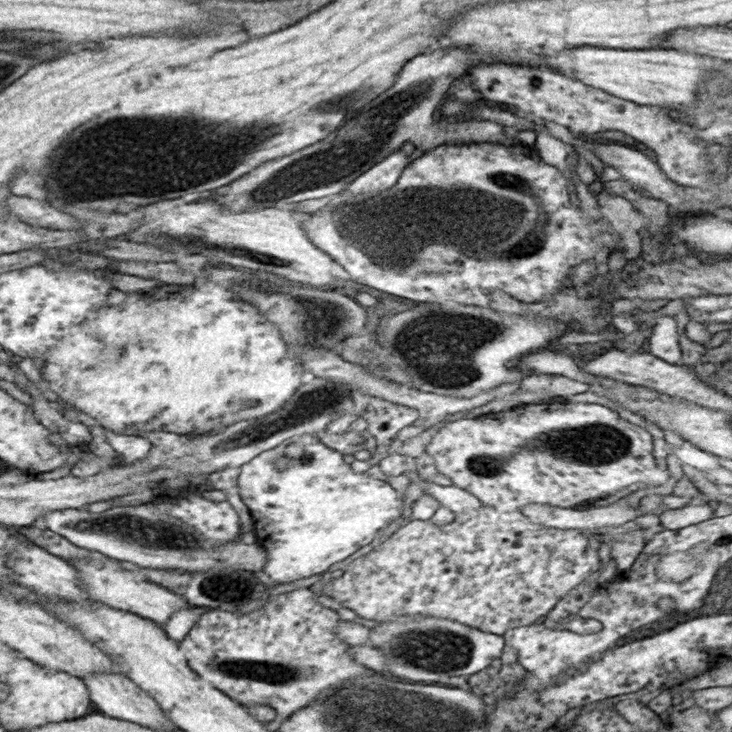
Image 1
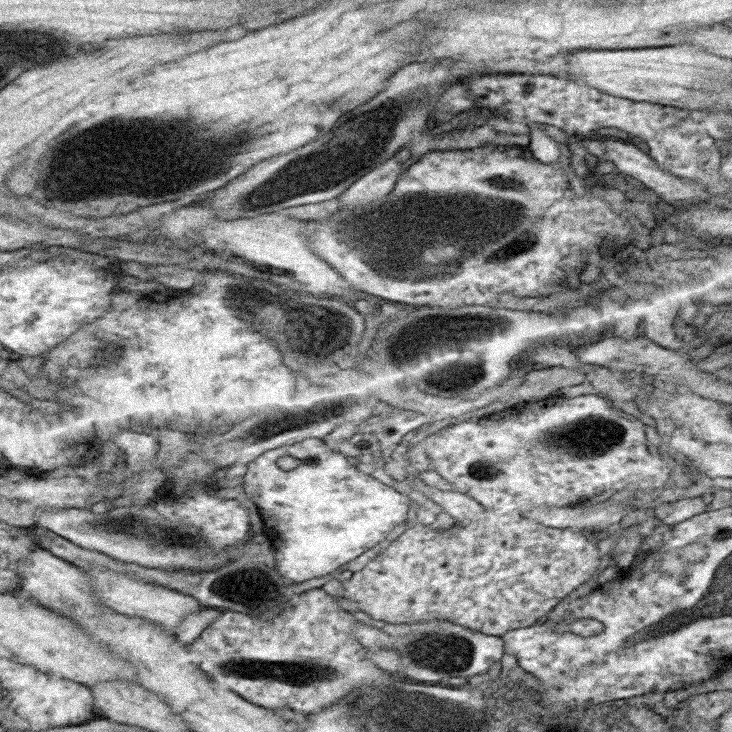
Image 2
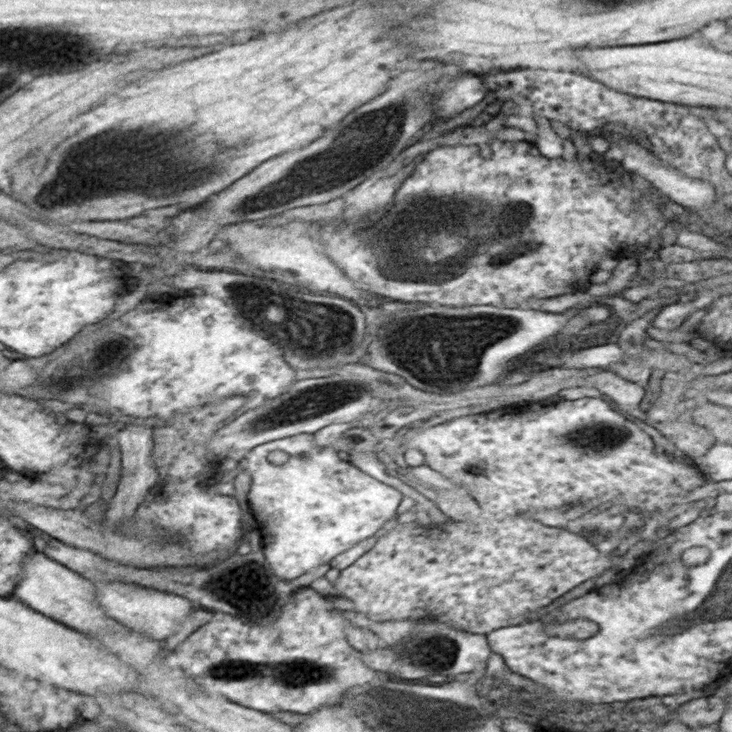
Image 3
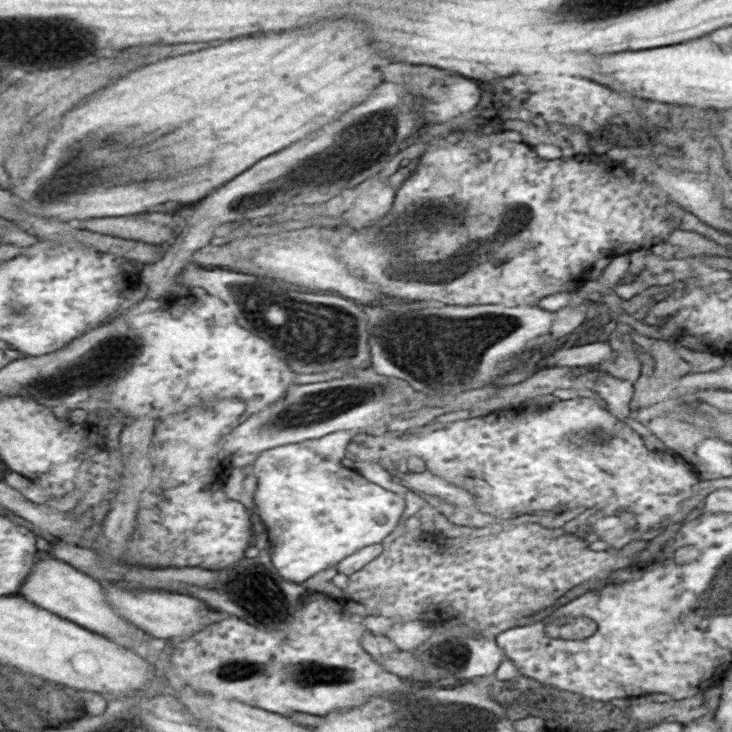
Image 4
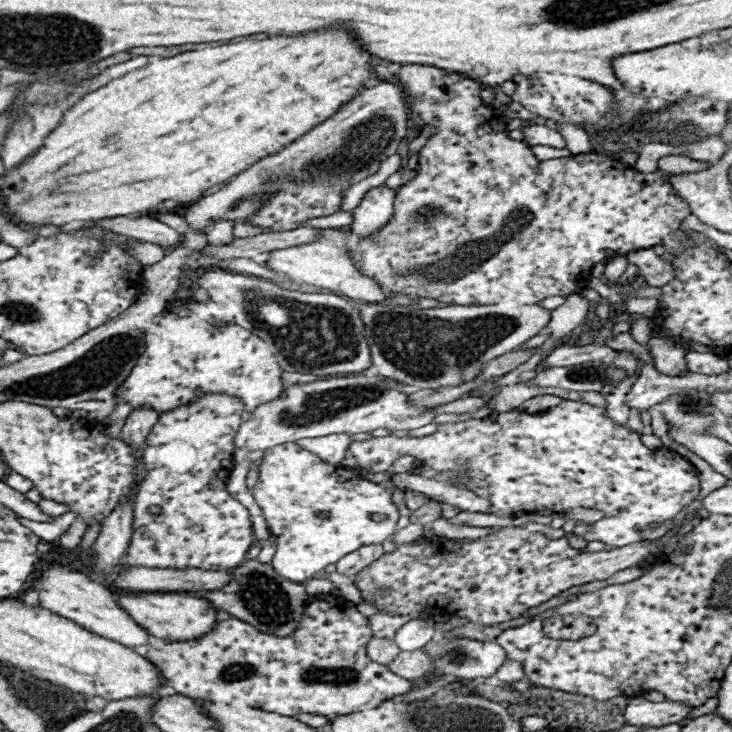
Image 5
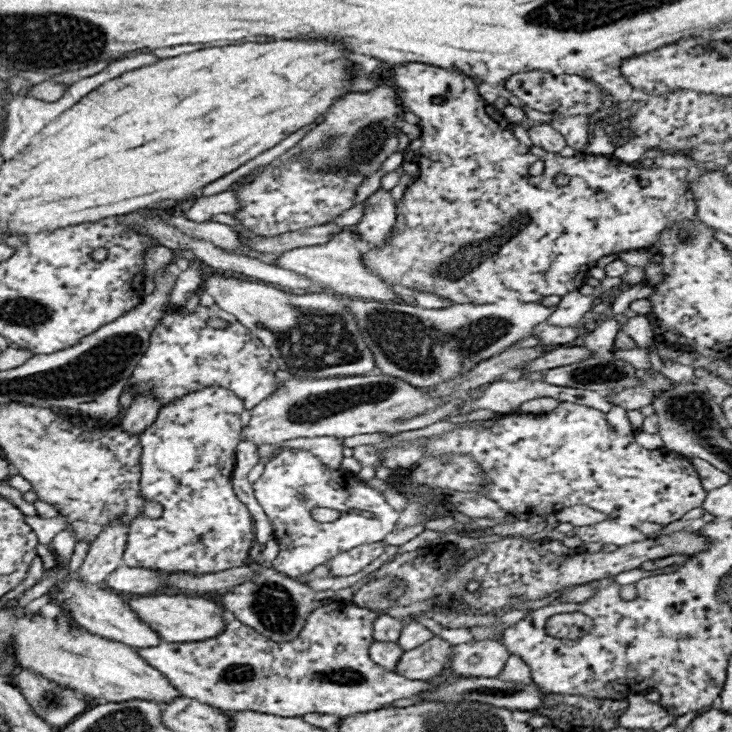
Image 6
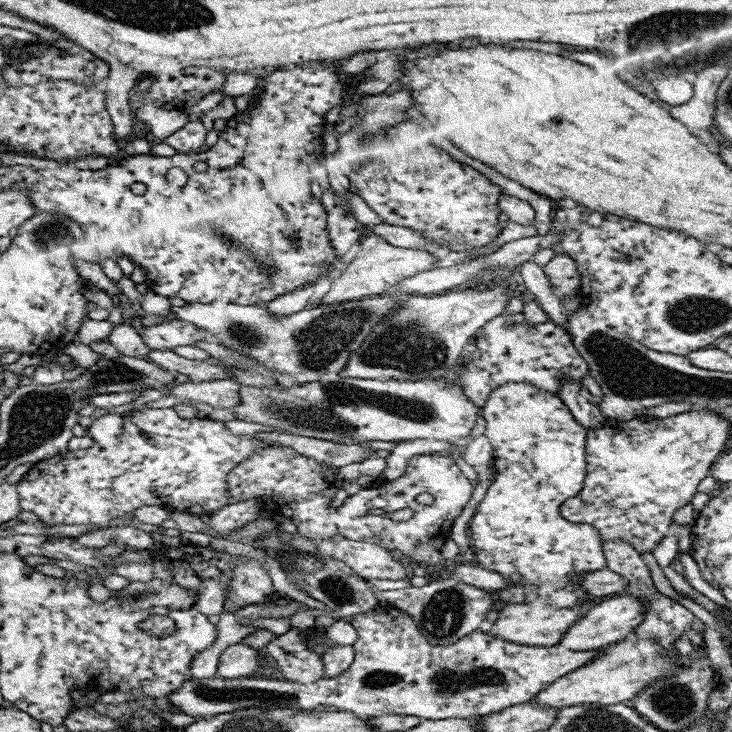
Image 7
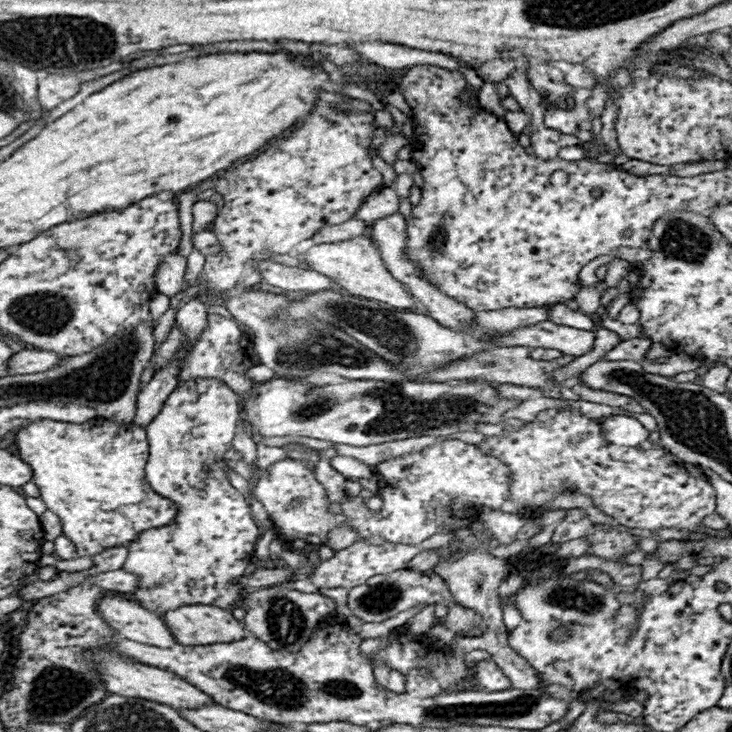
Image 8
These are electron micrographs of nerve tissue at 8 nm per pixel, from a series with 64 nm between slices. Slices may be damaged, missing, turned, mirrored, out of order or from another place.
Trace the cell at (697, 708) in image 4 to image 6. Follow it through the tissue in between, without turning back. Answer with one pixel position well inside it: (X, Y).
(641, 715)

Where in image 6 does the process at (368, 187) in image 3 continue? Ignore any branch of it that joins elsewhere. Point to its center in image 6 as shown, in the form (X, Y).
(375, 227)

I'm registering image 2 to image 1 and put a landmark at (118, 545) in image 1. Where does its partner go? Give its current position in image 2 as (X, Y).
(122, 546)

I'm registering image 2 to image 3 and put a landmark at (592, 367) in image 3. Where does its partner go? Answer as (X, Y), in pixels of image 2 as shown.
(588, 365)

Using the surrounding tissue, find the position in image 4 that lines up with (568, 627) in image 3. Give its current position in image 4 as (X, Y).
(570, 627)

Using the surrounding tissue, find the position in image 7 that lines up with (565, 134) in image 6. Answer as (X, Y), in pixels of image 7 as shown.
(171, 132)

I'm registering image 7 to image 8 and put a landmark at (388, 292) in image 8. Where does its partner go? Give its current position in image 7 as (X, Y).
(337, 291)

